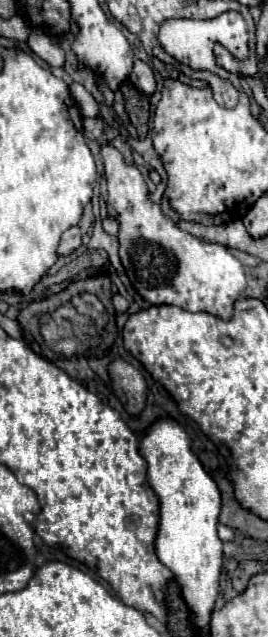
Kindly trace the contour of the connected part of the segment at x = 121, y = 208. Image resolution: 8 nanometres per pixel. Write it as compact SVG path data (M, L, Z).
M101 145L109 199L117 211L119 257L135 291L151 305L175 305L185 311L207 311L219 319L233 317L233 303L243 295L247 277L241 261L223 245L207 243L183 229L153 203L137 167L129 167L111 145Z

